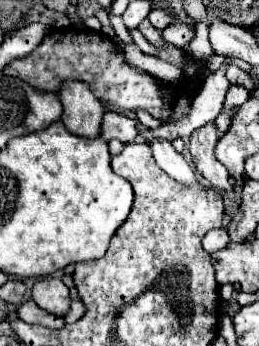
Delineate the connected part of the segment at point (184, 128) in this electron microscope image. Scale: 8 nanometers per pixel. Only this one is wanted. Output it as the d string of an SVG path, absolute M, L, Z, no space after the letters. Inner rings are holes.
M225 61L217 71L209 73L205 83L201 85L201 89L197 91L193 103L191 103L191 111L181 117L179 121L173 121L173 123L163 123L159 129L151 131L147 129L145 125L137 125L139 127L139 135L145 139L145 137L151 137L151 139L183 139L187 135L191 135L195 129L203 127L205 123L209 121L215 121L217 115L221 113L223 109L223 101L225 101L225 93L229 89L229 81L225 77L225 69L227 69L229 61Z

